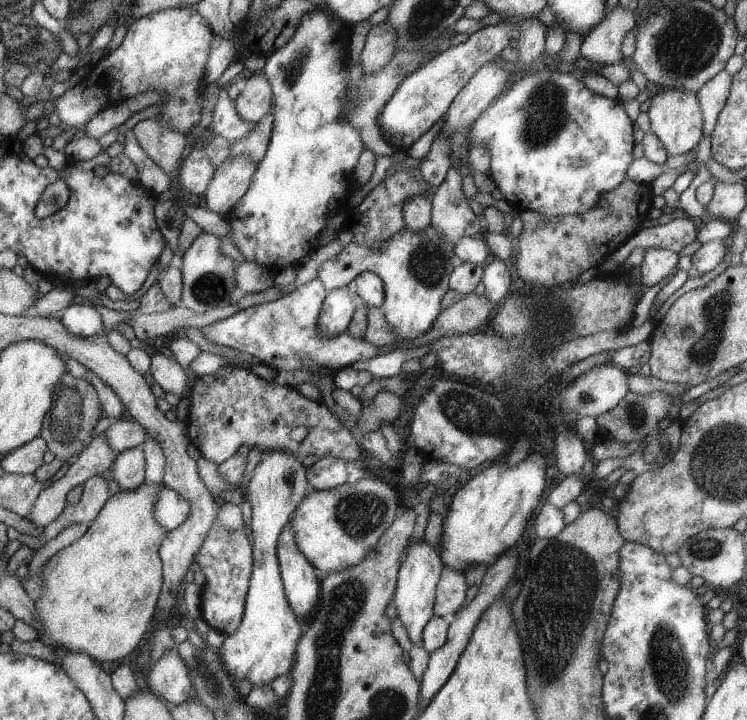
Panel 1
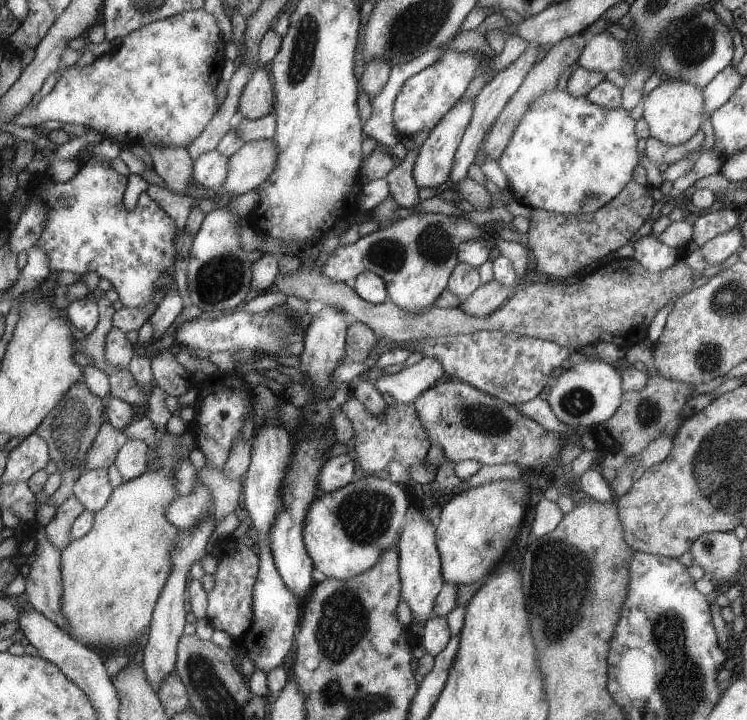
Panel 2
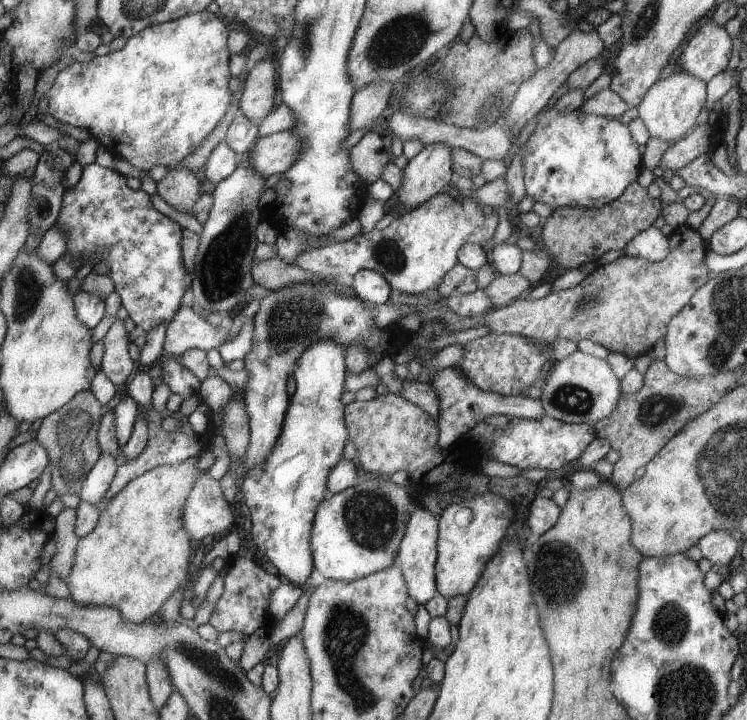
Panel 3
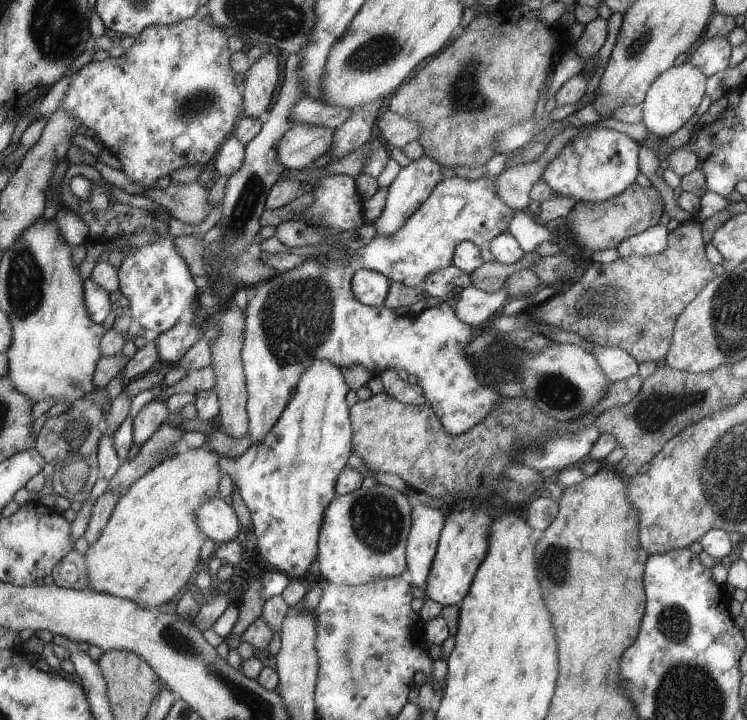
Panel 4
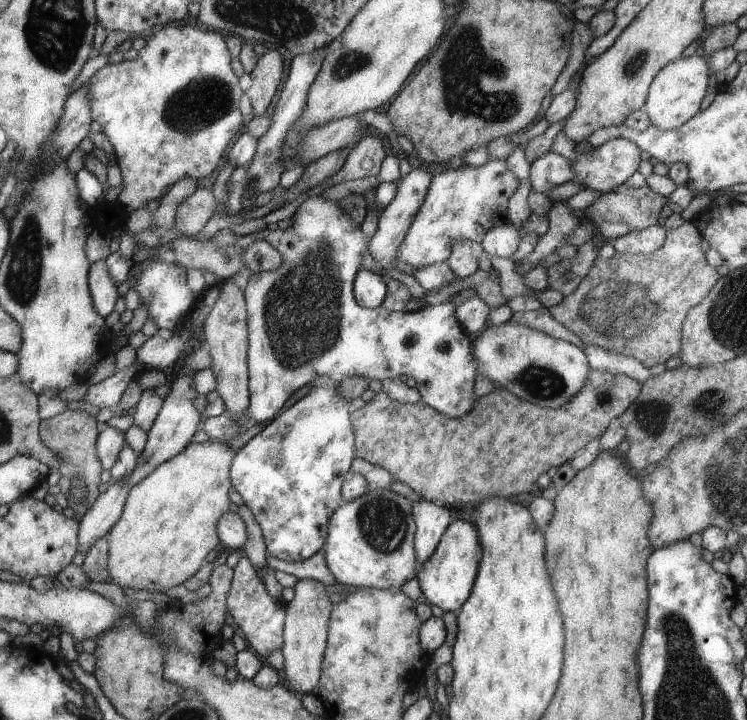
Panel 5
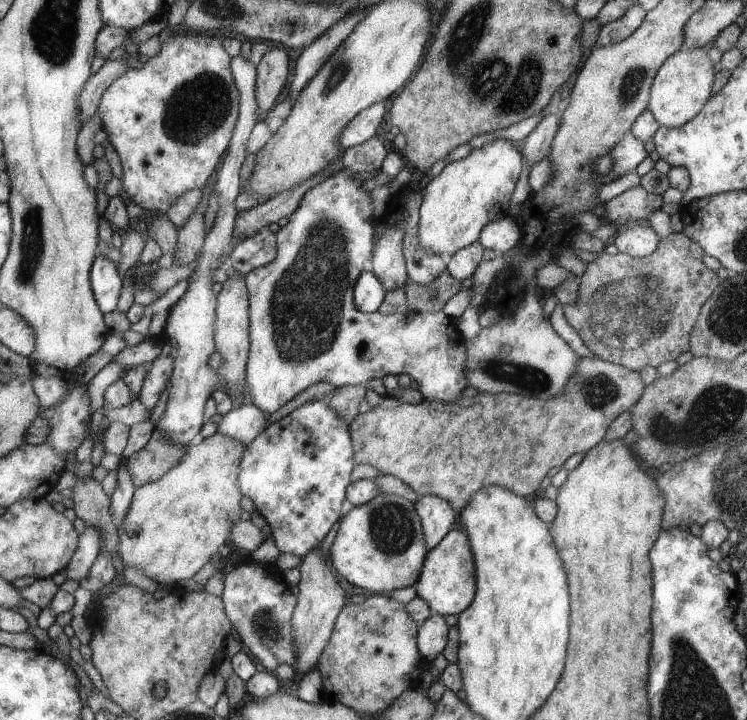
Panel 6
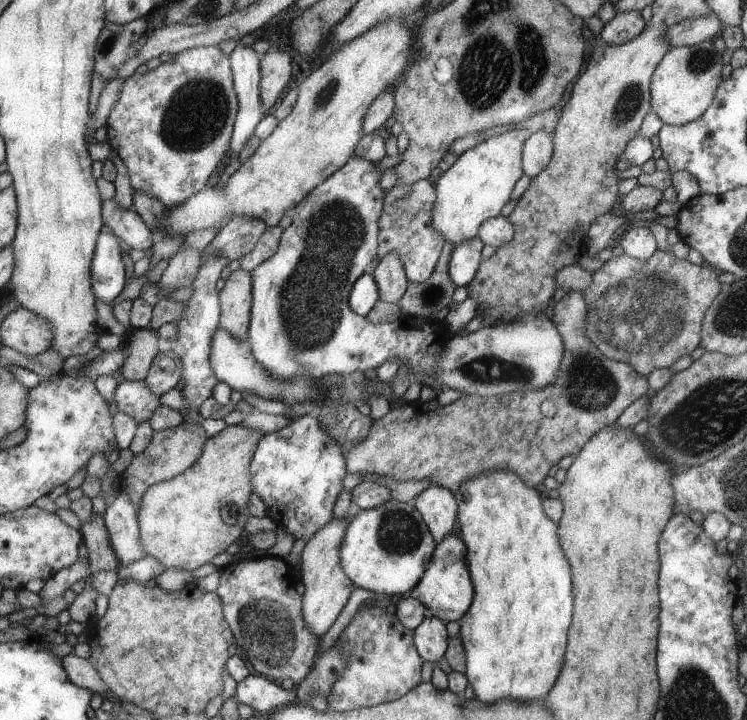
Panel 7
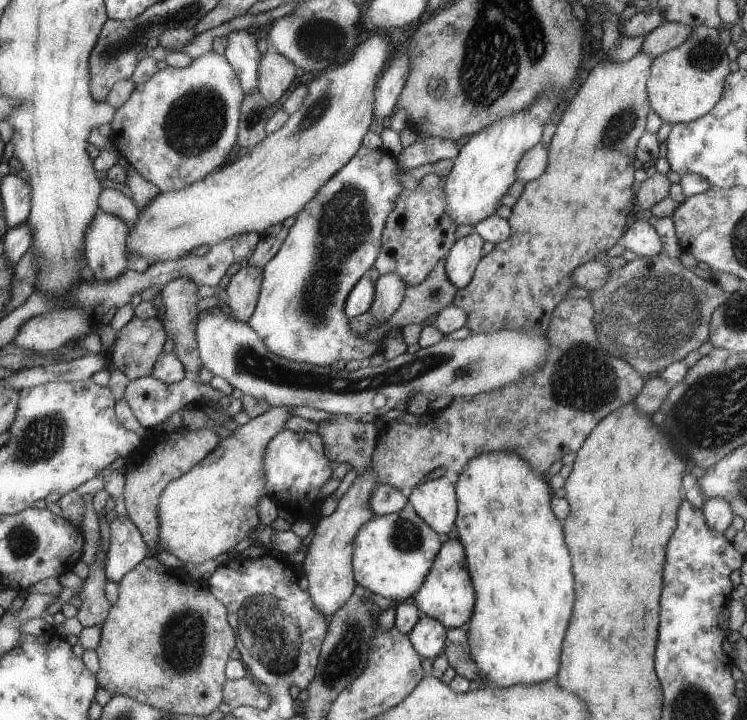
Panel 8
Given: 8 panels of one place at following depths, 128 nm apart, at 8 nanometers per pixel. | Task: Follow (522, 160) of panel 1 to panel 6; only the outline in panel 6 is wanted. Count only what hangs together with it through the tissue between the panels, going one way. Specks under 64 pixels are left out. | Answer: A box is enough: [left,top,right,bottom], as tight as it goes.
[609,134,646,176]

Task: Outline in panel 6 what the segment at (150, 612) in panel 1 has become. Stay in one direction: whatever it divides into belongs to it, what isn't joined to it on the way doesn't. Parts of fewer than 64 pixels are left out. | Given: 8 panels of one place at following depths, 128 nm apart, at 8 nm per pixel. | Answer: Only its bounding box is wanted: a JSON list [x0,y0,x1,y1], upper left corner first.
[113,432,246,585]

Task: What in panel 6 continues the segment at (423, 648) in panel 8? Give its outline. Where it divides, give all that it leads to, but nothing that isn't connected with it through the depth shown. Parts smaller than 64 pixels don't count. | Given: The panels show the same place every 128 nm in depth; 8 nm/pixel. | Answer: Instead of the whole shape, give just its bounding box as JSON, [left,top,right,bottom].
[418,613,451,661]

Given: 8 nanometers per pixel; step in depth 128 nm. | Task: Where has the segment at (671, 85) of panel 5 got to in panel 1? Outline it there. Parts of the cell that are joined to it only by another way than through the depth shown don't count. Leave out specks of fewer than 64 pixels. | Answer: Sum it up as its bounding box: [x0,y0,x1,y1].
[647,89,702,156]

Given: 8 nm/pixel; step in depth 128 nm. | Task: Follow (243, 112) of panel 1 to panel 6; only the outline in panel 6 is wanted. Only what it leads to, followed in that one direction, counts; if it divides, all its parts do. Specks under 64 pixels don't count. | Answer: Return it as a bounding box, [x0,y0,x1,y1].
[256,49,290,115]

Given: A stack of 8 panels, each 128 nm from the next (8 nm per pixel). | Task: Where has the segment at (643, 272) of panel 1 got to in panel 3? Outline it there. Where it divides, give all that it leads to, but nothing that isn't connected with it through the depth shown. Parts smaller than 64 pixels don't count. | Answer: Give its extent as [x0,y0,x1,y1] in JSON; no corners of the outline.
[624,227,670,262]

